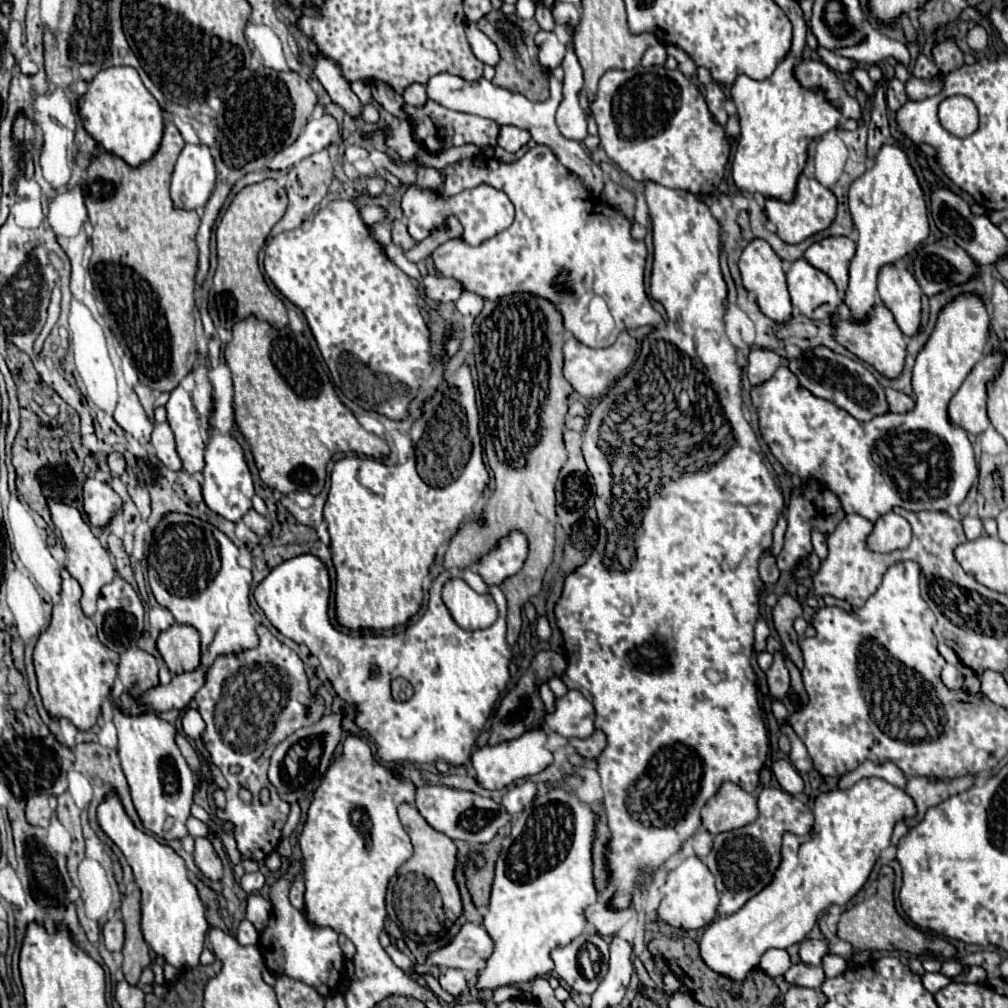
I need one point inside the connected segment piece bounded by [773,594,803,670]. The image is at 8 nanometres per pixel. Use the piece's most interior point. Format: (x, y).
(787, 609)

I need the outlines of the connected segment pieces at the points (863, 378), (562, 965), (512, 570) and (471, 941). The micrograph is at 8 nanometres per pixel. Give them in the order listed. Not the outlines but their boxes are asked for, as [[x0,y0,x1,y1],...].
[[783,346,889,420],[551,934,609,994],[475,530,529,586],[429,922,493,974]]

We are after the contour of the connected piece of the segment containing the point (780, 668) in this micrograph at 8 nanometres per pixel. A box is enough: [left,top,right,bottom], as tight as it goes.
[767,652,789,700]

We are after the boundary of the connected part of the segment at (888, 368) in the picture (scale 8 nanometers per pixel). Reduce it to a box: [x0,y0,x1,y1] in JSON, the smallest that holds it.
[835,304,907,378]

